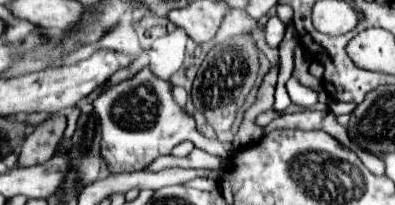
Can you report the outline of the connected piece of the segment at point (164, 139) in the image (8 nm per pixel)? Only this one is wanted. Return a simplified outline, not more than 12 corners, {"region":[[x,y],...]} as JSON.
{"region":[[143,67],[93,101],[111,173],[141,171],[185,139],[231,158]]}

